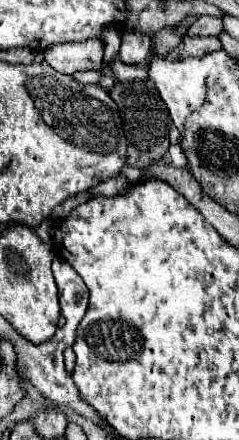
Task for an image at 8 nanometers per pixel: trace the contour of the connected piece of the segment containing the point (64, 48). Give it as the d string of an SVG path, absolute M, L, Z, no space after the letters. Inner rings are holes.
M90 38L84 42L68 42L56 44L44 52L44 60L62 74L72 76L74 72L84 70L100 70L104 56L102 40Z

